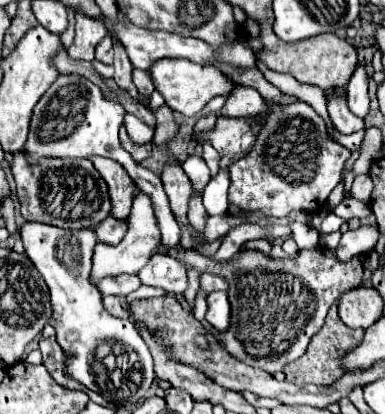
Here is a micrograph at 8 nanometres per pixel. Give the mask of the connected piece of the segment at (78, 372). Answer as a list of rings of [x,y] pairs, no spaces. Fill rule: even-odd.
[[[24,222],[24,226],[20,228],[20,236],[26,248],[26,256],[38,268],[38,272],[42,274],[42,278],[46,280],[50,288],[50,300],[52,300],[52,310],[54,310],[50,324],[56,328],[58,344],[68,354],[66,372],[72,378],[76,378],[80,384],[84,384],[88,390],[98,392],[100,388],[96,384],[96,374],[92,370],[96,348],[106,342],[108,344],[120,342],[124,346],[130,346],[138,354],[138,360],[144,370],[142,372],[144,382],[146,386],[150,386],[154,382],[152,356],[138,328],[130,320],[110,316],[102,306],[102,296],[98,288],[92,286],[90,282],[90,268],[92,268],[90,258],[92,258],[92,250],[96,244],[96,232],[90,228],[66,230],[66,228],[58,228],[58,226],[50,226],[42,222]],[[100,336],[108,336],[108,338],[100,340]]]

